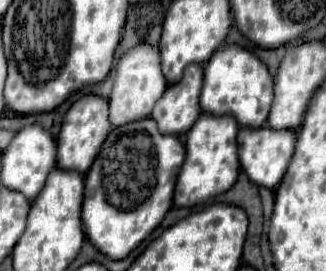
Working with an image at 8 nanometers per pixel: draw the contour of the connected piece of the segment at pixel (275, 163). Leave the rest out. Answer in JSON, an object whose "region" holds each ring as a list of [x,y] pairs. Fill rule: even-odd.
{"region":[[[269,126],[241,128],[239,130],[239,160],[243,170],[251,178],[251,182],[255,182],[257,186],[267,186],[271,190],[277,188],[277,184],[281,182],[289,166],[291,154],[295,150],[295,138],[297,134],[293,130],[273,130]]]}

